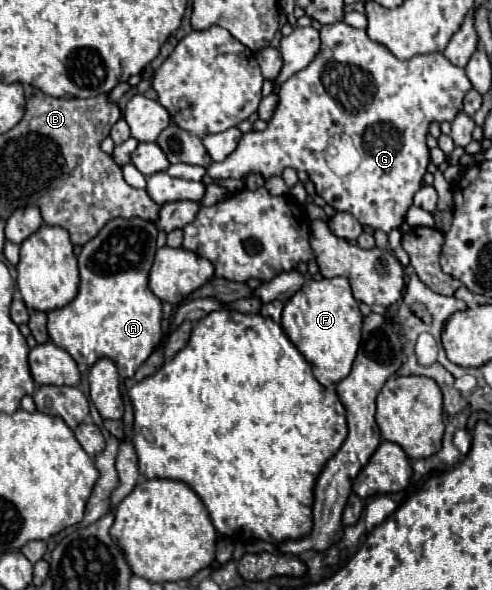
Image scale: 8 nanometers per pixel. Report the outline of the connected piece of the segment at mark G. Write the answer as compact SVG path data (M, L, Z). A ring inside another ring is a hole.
M344 21L324 25L320 31L320 41L320 51L310 61L310 65L280 85L280 101L272 119L268 121L268 127L260 133L246 133L240 139L236 151L220 163L210 163L206 173L212 179L244 179L252 173L270 179L274 175L282 175L286 167L306 171L316 185L316 193L336 211L352 213L362 225L390 233L404 223L414 193L422 185L422 177L430 163L430 153L426 147L430 123L452 121L456 113L462 111L462 99L472 89L470 79L462 67L452 65L442 53L418 55L408 61L400 61L382 43L372 41L366 29L350 27ZM342 133L352 137L354 147L362 155L362 161L354 173L338 177L326 163L324 149L334 135Z

